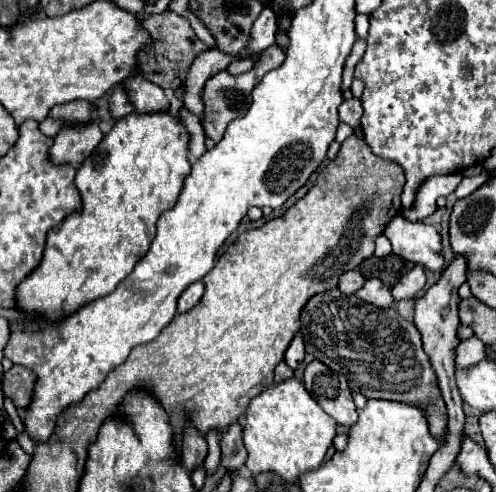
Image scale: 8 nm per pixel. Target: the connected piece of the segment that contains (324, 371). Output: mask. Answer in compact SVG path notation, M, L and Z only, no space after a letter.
M311 361L305 367L305 389L339 425L351 427L357 421L357 407L343 375L335 375L327 365Z

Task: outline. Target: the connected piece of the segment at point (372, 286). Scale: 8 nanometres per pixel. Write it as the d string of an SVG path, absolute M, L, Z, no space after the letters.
M375 277L365 279L365 285L361 289L357 289L355 295L367 303L377 305L377 307L391 307L391 303L393 303L389 289L383 285L381 279L375 279Z

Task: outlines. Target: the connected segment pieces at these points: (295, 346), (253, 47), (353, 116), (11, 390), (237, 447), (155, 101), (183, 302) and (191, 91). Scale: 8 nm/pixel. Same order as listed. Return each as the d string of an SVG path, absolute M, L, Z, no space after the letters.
M293 337L293 341L289 343L289 347L287 347L287 351L285 351L285 363L291 367L291 369L295 369L301 361L303 361L303 357L305 357L305 349L303 349L303 345L301 345L301 337Z
M265 7L261 15L257 17L253 29L251 29L251 43L241 57L249 57L255 51L265 51L269 45L275 43L275 31L277 31L277 17L271 7Z
M347 99L339 105L339 117L343 123L351 125L353 129L359 129L361 123L361 115L363 115L363 107L361 107L361 99Z
M13 365L5 375L3 375L3 393L13 399L17 407L29 407L33 389L35 389L37 375L23 367L23 365Z
M231 425L221 437L221 467L227 471L237 471L247 461L247 449L241 441L241 425Z
M137 75L135 79L129 79L123 83L131 103L135 105L135 109L139 113L161 113L161 111L169 111L169 99L165 97L163 89L159 85L149 83L147 79L143 79L141 75Z
M197 281L197 283L189 285L179 297L179 313L187 313L191 307L195 307L199 303L201 297L203 297L203 283Z
M209 49L205 53L199 53L199 57L193 61L189 69L189 79L185 79L185 99L183 105L201 117L203 113L203 101L201 101L201 89L209 77L223 71L231 61L239 57L225 57L225 53L217 49Z

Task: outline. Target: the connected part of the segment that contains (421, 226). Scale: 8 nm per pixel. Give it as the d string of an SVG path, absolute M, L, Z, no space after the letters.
M401 213L387 223L383 235L391 241L393 253L403 257L405 261L423 265L431 271L441 271L441 237L439 233L421 221L407 221Z

